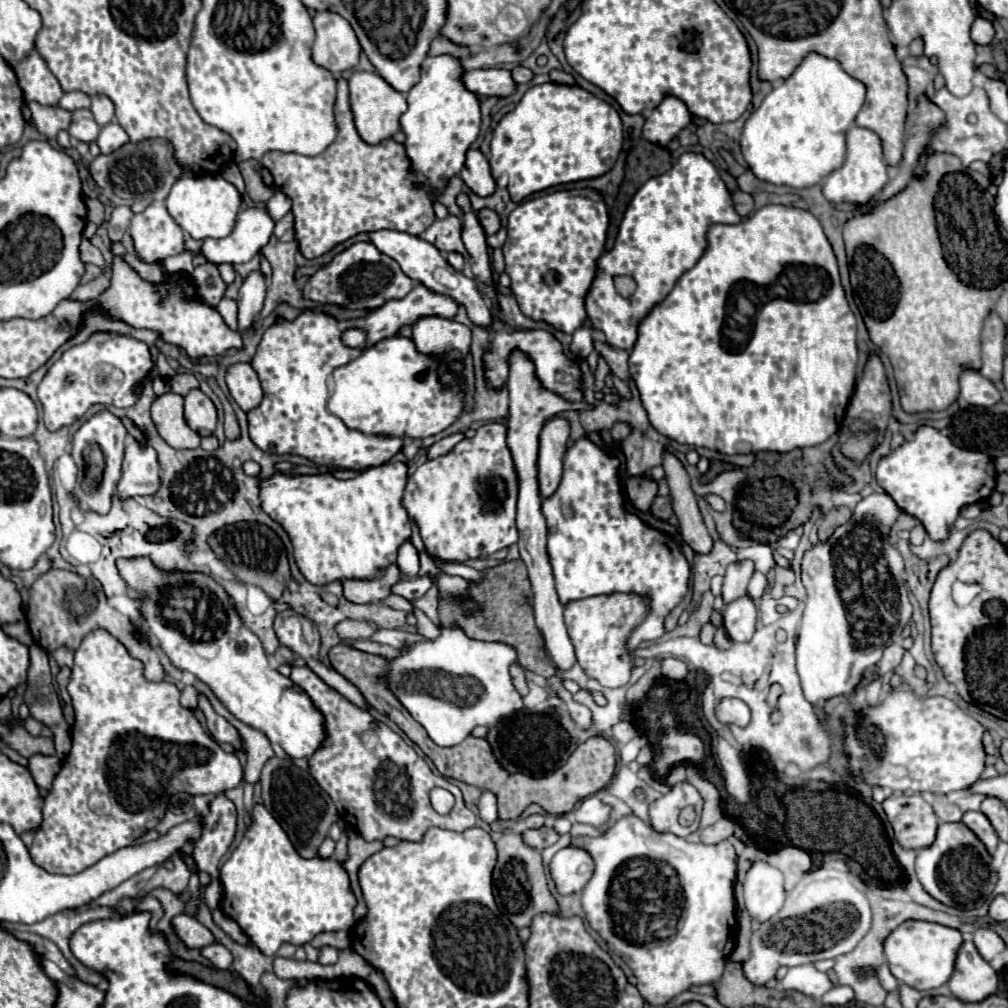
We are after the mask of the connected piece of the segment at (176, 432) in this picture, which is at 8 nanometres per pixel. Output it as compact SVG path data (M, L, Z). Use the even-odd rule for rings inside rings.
M172 391L160 395L152 403L152 421L160 437L176 449L198 449L200 433L194 433L184 419L184 399Z

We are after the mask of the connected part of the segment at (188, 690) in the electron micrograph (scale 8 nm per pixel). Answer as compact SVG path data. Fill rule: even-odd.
M184 687L182 691L182 697L180 697L180 703L188 709L196 709L196 703L198 703L198 693L194 687Z

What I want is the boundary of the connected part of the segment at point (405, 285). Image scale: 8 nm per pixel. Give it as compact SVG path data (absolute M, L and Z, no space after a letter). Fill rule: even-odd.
M354 243L350 249L336 255L330 265L310 277L308 285L304 287L304 297L320 303L342 305L348 309L370 311L390 299L406 297L412 287L414 281L400 271L394 259L380 253L372 243Z

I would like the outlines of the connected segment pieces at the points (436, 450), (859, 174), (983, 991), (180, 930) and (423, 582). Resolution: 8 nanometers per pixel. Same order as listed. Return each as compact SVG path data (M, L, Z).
M455 433L448 435L448 437L444 437L444 439L440 439L440 441L436 441L430 449L428 449L428 457L430 459L434 459L434 457L438 457L438 455L444 455L444 453L448 453L454 445L459 443L465 436L463 433Z
M852 127L846 133L846 161L840 169L832 171L822 185L824 197L832 203L868 203L870 199L876 197L878 191L884 189L888 183L888 165L882 157L882 143L880 137L864 127Z
M964 939L962 949L958 949L958 961L954 965L954 977L950 977L950 981L948 981L948 989L952 991L952 995L962 999L962 1001L982 1001L988 995L996 993L996 987L998 987L998 975L988 965L988 961L984 961L980 957L974 943L970 939Z
M186 913L172 919L172 929L174 929L176 937L180 941L184 941L184 945L188 949L202 949L202 947L214 943L212 933L198 919L194 919Z
M416 577L416 579L402 579L400 583L396 583L392 587L392 593L402 595L408 601L416 601L418 597L422 597L430 587L430 577Z

